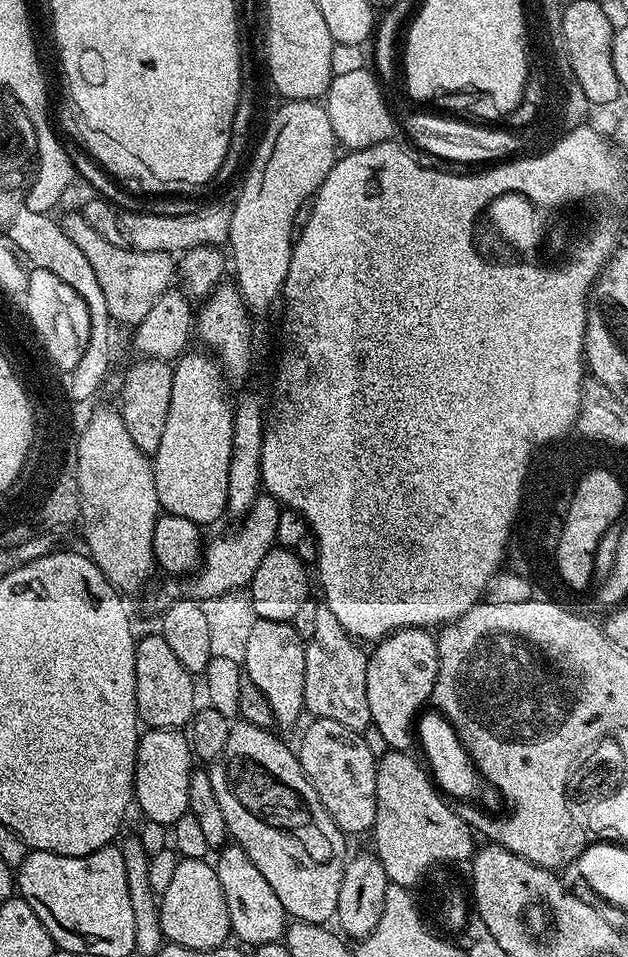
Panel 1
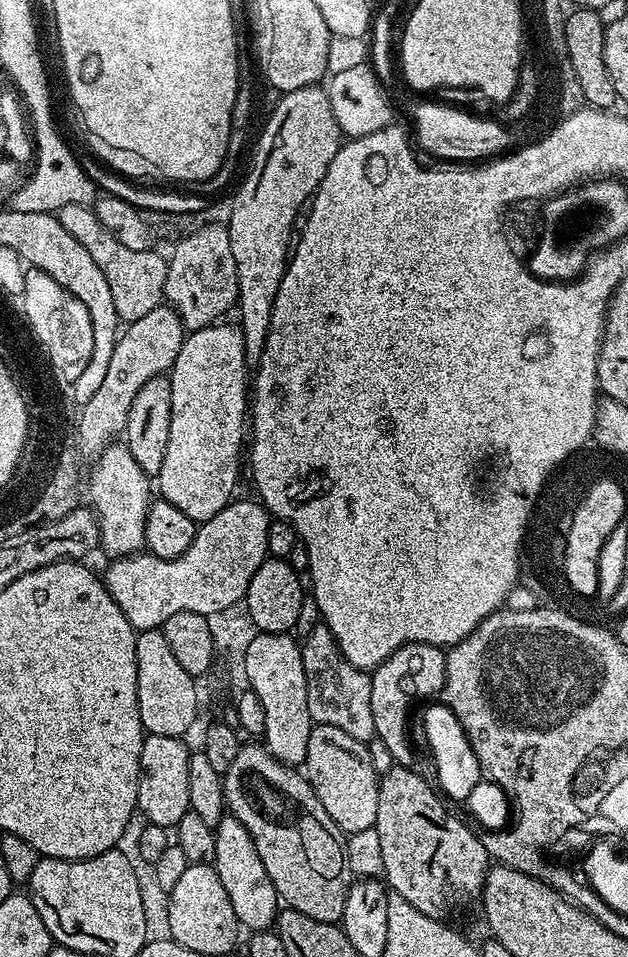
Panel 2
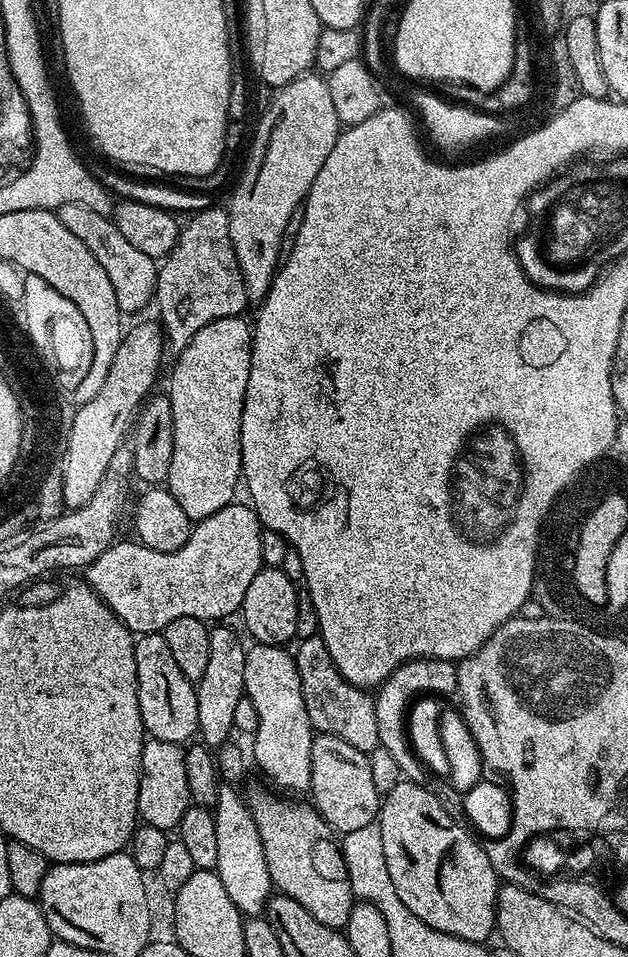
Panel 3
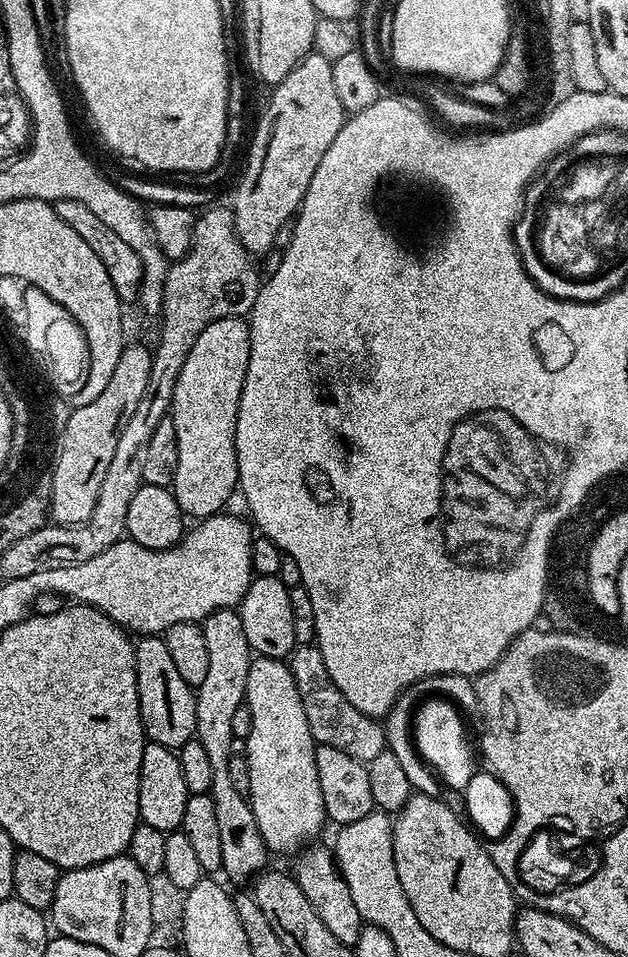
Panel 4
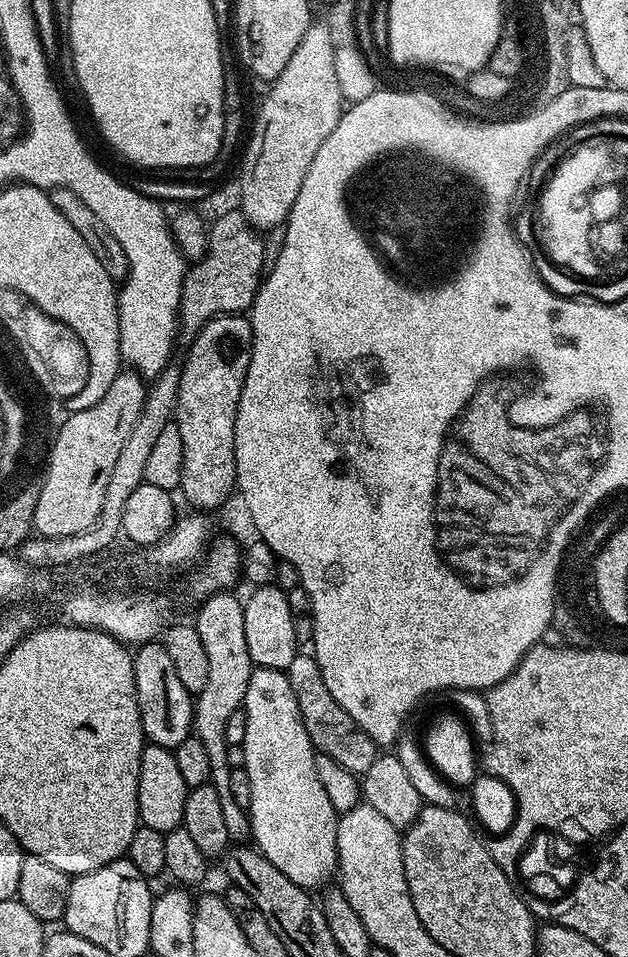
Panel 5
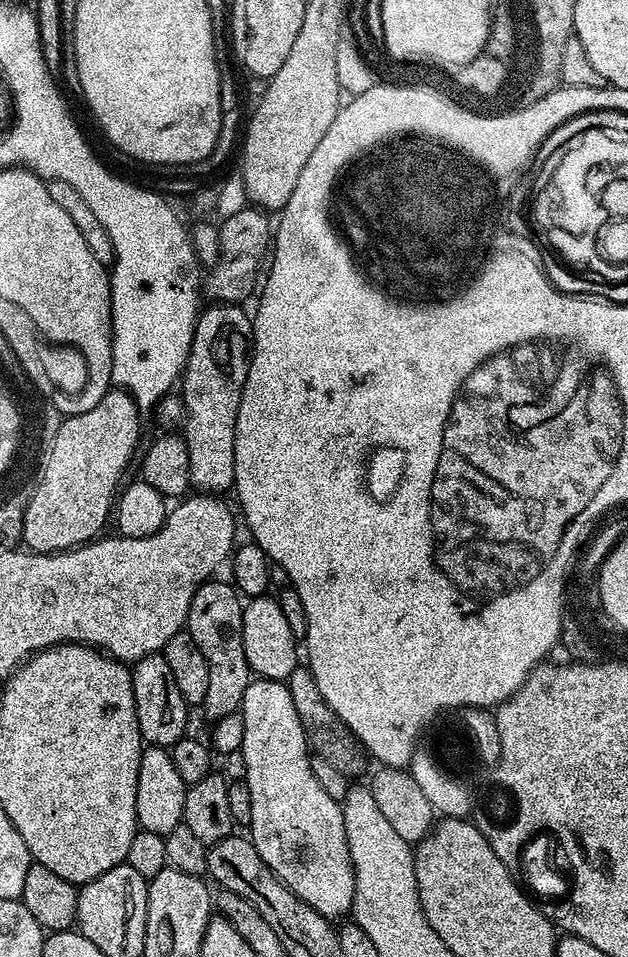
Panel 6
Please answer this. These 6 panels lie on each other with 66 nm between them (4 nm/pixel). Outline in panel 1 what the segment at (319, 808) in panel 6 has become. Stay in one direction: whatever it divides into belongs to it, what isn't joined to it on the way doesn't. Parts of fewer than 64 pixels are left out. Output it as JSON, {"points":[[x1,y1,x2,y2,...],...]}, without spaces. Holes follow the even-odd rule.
{"points":[[257,619,250,631,250,638,247,639,246,656,242,665,243,675,270,702,270,710,276,716,276,724,279,727,292,728,300,720,300,715,305,715,304,687,306,686,306,654,304,645,306,641,300,637,295,623,292,622,270,622,269,620]]}

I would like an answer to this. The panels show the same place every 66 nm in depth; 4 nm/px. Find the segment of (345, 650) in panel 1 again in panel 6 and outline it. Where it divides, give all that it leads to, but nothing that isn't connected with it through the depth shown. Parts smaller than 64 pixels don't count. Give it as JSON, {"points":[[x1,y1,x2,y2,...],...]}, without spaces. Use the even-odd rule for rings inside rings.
{"points":[[298,666,290,673,286,683,290,690,290,698,294,698,294,710,298,710,298,718,304,727,309,749,326,762,330,762,330,766,334,766,334,770,338,770,343,776,355,778,362,775,364,771,367,773,370,760,363,744,349,730,346,722,342,722,342,718,338,718,338,714,330,710,330,706,324,701,314,682,312,671,306,666]]}

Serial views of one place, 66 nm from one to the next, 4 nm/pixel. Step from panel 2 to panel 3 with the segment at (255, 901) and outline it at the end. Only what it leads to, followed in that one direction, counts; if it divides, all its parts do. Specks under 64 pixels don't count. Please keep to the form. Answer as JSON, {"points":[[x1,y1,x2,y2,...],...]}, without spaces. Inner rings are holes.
{"points":[[221,787,212,813,218,837,218,862,214,870,218,878,222,878,222,886,226,886,230,902,234,902,234,906,238,906,245,917,251,918,261,915,267,909,274,885,270,878,270,866,266,866,266,854,262,850,262,838,258,834,254,818,248,812,241,793,239,796,232,788,235,787]]}

